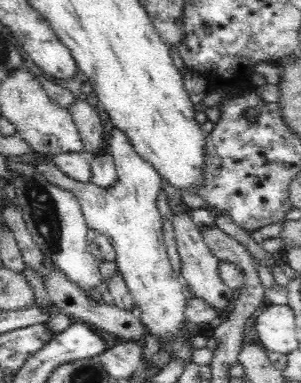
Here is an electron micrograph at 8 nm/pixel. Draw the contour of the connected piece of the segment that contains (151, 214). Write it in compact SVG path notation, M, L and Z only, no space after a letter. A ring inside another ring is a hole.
M111 122L109 132L111 154L116 166L116 179L109 188L97 188L93 181L81 182L65 175L57 165L48 160L32 162L37 174L59 188L66 188L74 193L81 205L86 225L107 236L116 252L118 271L125 280L125 285L134 296L136 313L147 328L147 334L160 342L160 348L169 348L170 358L179 358L185 364L192 362L194 348L187 343L191 332L185 332L186 283L181 273L173 271L166 251L161 214L157 210L157 195L161 192L162 178L159 173L137 156L135 149L123 134Z

